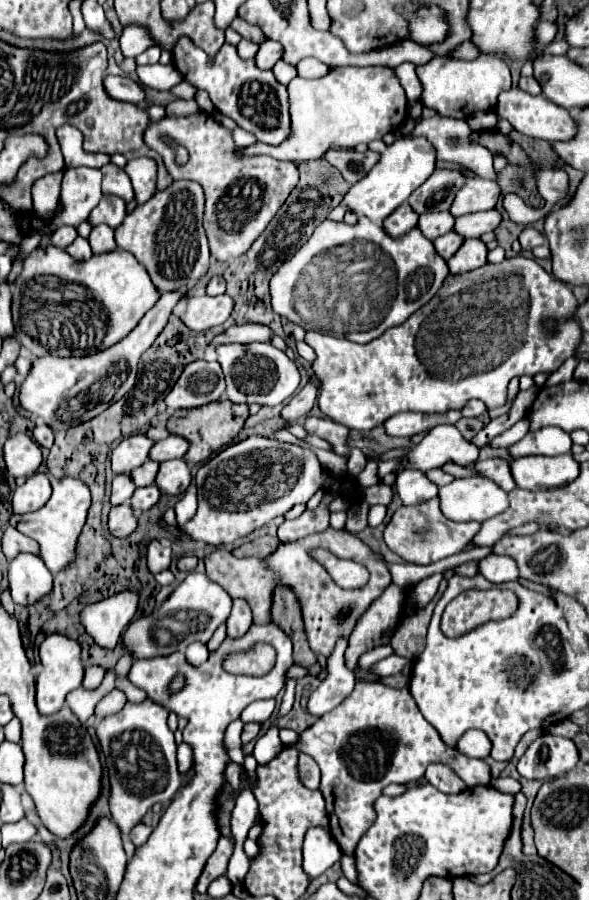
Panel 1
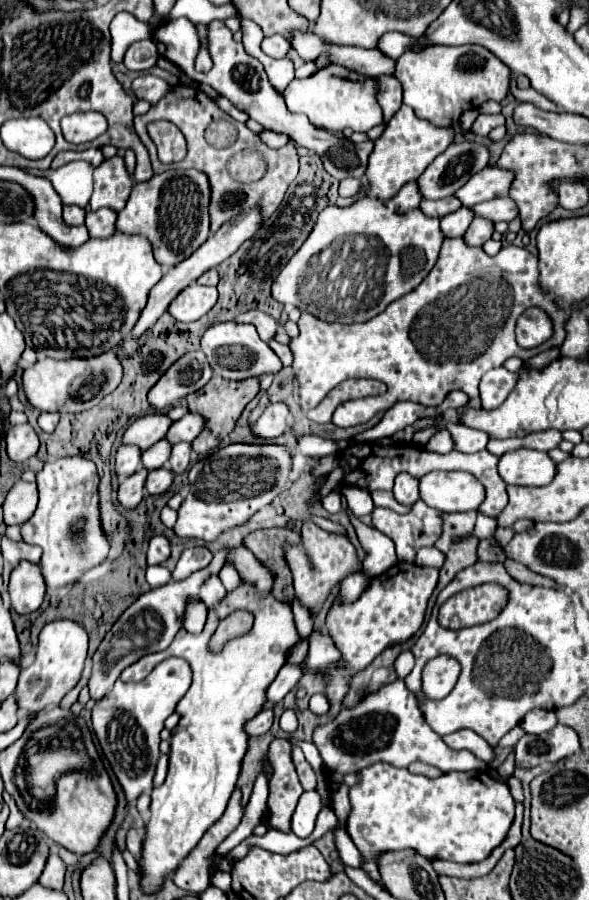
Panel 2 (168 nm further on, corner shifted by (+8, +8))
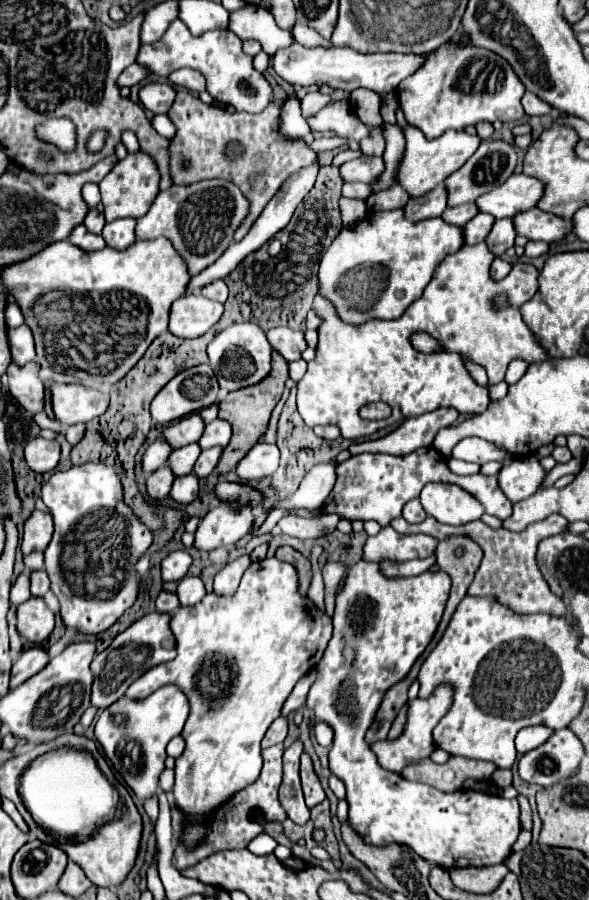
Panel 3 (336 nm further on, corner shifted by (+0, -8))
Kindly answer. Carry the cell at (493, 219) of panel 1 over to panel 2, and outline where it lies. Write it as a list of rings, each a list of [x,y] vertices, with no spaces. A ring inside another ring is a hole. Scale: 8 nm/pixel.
[[[509,196],[477,204],[477,206],[473,206],[473,212],[475,212],[475,216],[483,216],[483,218],[493,220],[493,222],[499,222],[499,220],[511,222],[519,216],[519,208],[517,208],[515,200]]]

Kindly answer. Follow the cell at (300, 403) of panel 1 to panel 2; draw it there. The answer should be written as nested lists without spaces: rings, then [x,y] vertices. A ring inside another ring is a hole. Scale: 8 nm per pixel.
[[[269,404],[263,412],[263,416],[251,424],[251,432],[259,442],[269,442],[273,438],[279,438],[287,430],[289,410],[285,404]]]

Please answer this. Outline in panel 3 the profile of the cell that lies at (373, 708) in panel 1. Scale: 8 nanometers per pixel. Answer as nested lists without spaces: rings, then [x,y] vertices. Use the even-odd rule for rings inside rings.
[[[439,684],[435,688],[435,692],[427,698],[427,700],[409,700],[409,710],[407,710],[407,722],[405,722],[405,728],[401,732],[399,738],[395,740],[379,740],[379,742],[373,742],[371,744],[371,750],[375,750],[375,756],[377,760],[383,760],[383,768],[385,770],[391,770],[391,772],[397,772],[401,774],[405,766],[409,764],[417,764],[425,758],[429,758],[435,750],[435,744],[433,744],[433,728],[439,724],[439,720],[447,714],[447,710],[451,708],[453,704],[453,686],[451,684]]]

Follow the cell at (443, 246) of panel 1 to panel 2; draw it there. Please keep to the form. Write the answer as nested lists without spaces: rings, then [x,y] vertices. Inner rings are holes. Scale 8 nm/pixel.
[[[461,206],[457,212],[453,212],[451,216],[443,216],[441,218],[441,230],[447,238],[457,238],[463,236],[471,224],[471,220],[475,218],[475,214],[471,212],[471,208]]]

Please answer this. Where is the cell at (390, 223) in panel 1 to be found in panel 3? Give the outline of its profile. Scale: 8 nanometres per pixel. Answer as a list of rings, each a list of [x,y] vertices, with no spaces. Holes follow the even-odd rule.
[[[439,184],[439,188],[427,192],[427,196],[423,196],[417,204],[415,204],[415,214],[413,218],[419,220],[427,220],[427,218],[435,218],[441,216],[443,210],[447,208],[447,194],[445,194],[445,186]]]

